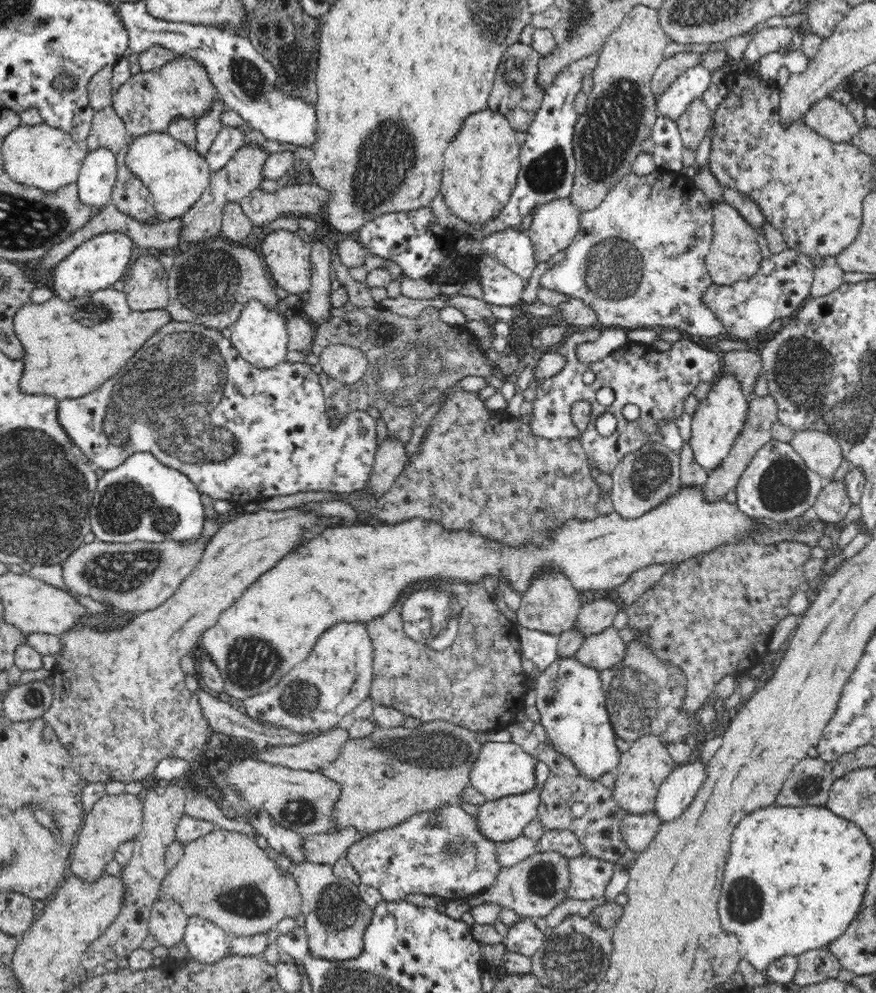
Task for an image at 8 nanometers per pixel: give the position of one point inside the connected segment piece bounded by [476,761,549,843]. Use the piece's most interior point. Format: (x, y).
(504, 819)

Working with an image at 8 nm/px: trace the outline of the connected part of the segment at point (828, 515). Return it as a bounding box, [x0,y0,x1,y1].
[813,481,851,525]

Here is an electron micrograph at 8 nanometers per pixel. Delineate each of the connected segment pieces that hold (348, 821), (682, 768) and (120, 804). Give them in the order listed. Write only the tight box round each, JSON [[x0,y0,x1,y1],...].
[[318,721,481,836],[654,756,706,823],[69,793,143,883]]

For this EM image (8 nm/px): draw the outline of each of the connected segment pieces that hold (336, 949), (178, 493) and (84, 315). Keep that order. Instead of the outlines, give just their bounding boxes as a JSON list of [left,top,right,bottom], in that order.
[[289,861,373,962],[90,453,205,544],[13,288,172,401]]

